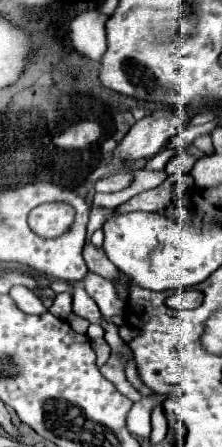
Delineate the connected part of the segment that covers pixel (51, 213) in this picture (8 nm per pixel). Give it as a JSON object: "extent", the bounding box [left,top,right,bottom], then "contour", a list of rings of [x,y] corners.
{"extent":[29,204,73,238],"contour":[[[43,204],[29,214],[29,226],[43,238],[55,238],[71,226],[73,214],[67,204]]]}

